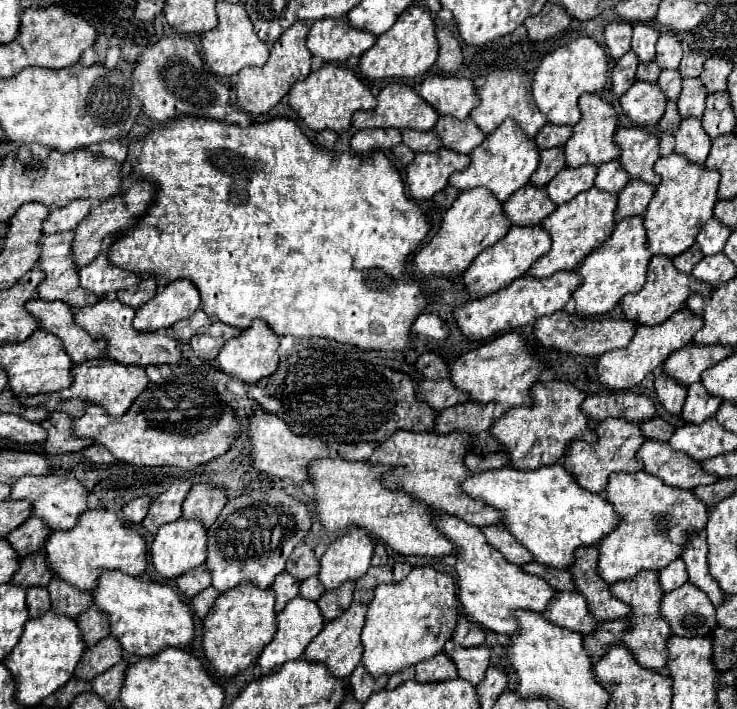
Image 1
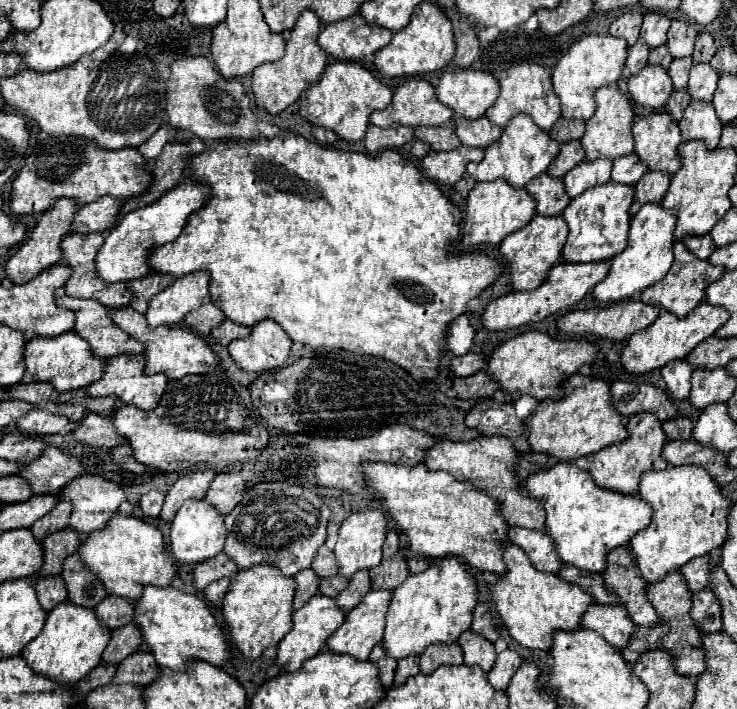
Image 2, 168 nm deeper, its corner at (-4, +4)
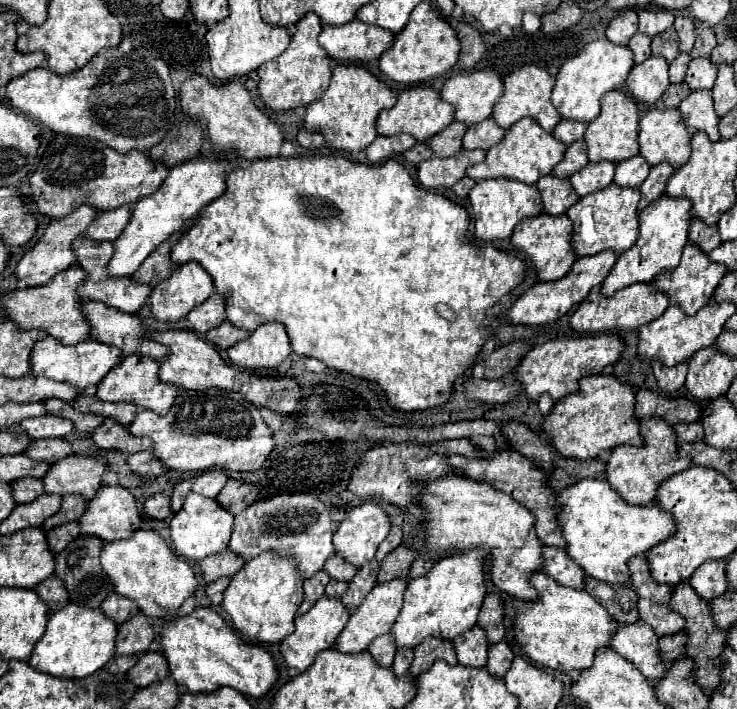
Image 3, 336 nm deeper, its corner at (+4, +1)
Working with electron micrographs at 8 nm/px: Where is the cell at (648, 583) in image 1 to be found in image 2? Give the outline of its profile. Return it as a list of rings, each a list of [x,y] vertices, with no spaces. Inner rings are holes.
[[[668,573],[662,581],[656,581],[656,583],[650,583],[646,587],[646,597],[648,601],[652,603],[652,607],[656,609],[658,613],[658,619],[662,623],[666,623],[670,627],[668,635],[662,637],[662,649],[668,651],[672,655],[672,665],[674,665],[674,671],[680,673],[680,675],[698,675],[706,669],[706,663],[704,663],[704,653],[700,649],[700,631],[698,627],[694,625],[694,621],[690,621],[690,591],[686,589],[684,585],[684,577],[682,573]]]

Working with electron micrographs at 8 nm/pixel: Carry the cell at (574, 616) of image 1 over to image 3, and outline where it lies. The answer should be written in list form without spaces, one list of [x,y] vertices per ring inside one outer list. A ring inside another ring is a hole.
[[[634,622],[618,628],[612,638],[612,648],[620,656],[628,658],[648,680],[660,680],[668,670],[660,658],[658,636],[644,622]]]

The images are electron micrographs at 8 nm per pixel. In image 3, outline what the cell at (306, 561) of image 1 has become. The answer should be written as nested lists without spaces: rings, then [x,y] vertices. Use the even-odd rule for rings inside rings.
[[[336,554],[336,556],[332,556],[332,560],[328,560],[328,564],[324,566],[324,570],[326,570],[332,578],[336,578],[336,580],[346,580],[346,582],[350,582],[358,568],[356,568],[354,564],[350,564],[346,558],[342,558],[342,556]]]

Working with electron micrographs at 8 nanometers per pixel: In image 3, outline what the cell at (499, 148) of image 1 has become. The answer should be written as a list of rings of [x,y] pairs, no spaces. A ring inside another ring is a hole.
[[[522,118],[518,120],[512,128],[508,128],[508,134],[504,140],[496,146],[492,146],[486,154],[486,160],[480,164],[474,164],[468,168],[466,176],[474,180],[484,180],[484,178],[512,178],[520,180],[524,184],[536,184],[538,178],[544,174],[550,174],[552,168],[564,158],[566,146],[558,142],[552,134],[544,132],[536,120],[532,118]]]

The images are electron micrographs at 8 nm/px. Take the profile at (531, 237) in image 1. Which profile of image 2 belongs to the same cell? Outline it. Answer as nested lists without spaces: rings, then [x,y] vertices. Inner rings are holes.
[[[534,215],[528,225],[510,233],[500,243],[500,255],[510,269],[510,283],[514,291],[528,291],[540,285],[540,281],[546,277],[546,271],[560,261],[560,251],[564,247],[566,235],[568,235],[568,227],[564,225],[562,217]]]

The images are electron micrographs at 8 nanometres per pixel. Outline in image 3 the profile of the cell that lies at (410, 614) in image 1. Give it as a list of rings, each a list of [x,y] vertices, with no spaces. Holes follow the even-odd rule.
[[[472,548],[456,552],[456,556],[446,556],[436,562],[436,566],[420,578],[408,582],[404,594],[404,606],[396,624],[392,628],[398,648],[418,646],[428,636],[440,636],[454,640],[456,636],[472,630],[478,620],[486,596],[486,552],[482,548]]]

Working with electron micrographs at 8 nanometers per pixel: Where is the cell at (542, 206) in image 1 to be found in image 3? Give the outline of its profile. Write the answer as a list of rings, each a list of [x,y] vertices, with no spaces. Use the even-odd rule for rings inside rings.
[[[552,174],[542,176],[536,186],[542,194],[544,212],[552,214],[552,216],[564,214],[572,204],[576,204],[580,200],[580,196],[572,188],[570,180],[562,180],[562,178],[556,178]]]

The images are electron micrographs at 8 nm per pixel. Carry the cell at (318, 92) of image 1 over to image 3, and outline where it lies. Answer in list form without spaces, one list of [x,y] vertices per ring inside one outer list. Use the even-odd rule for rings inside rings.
[[[338,64],[332,70],[332,82],[324,96],[312,106],[306,106],[306,118],[304,126],[306,130],[320,132],[328,146],[334,150],[344,150],[344,152],[360,152],[366,150],[368,144],[374,142],[378,136],[376,130],[376,118],[382,110],[388,110],[396,104],[396,96],[392,94],[390,86],[380,82],[374,74],[364,70],[362,66],[352,66],[352,64]]]

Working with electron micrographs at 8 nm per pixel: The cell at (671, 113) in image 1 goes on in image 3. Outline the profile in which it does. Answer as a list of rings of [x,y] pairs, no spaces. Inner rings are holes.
[[[686,82],[670,84],[670,86],[666,88],[666,92],[662,94],[662,104],[664,104],[666,108],[678,108],[680,102],[682,102],[690,92],[692,92],[692,90],[690,90],[690,86],[688,86]]]

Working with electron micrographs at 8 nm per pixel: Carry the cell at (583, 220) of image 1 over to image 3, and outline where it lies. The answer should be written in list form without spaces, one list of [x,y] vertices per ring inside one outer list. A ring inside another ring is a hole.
[[[616,184],[606,186],[604,190],[592,192],[580,198],[566,214],[574,222],[572,242],[578,256],[592,256],[602,250],[614,250],[618,254],[632,248],[638,240],[638,212],[636,206],[640,202],[638,188],[622,188]]]

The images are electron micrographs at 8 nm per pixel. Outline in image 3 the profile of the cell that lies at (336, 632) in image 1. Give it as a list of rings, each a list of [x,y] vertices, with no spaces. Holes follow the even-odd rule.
[[[396,578],[396,580],[390,580],[390,582],[384,582],[384,584],[376,584],[376,588],[366,596],[366,600],[360,604],[360,608],[356,612],[352,612],[342,636],[338,638],[336,642],[336,648],[340,652],[348,652],[348,654],[356,654],[356,652],[362,652],[368,648],[368,644],[390,632],[390,628],[394,626],[396,622],[396,616],[400,614],[400,608],[402,608],[402,602],[404,602],[404,590],[408,586],[408,580],[402,580],[402,578]]]

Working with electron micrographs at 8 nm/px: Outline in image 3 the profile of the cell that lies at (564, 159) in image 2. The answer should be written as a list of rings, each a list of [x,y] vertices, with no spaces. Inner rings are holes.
[[[578,140],[572,142],[566,150],[566,156],[560,164],[556,164],[556,168],[552,170],[554,176],[558,178],[570,178],[574,172],[582,170],[588,164],[588,156],[586,156],[586,142]]]

